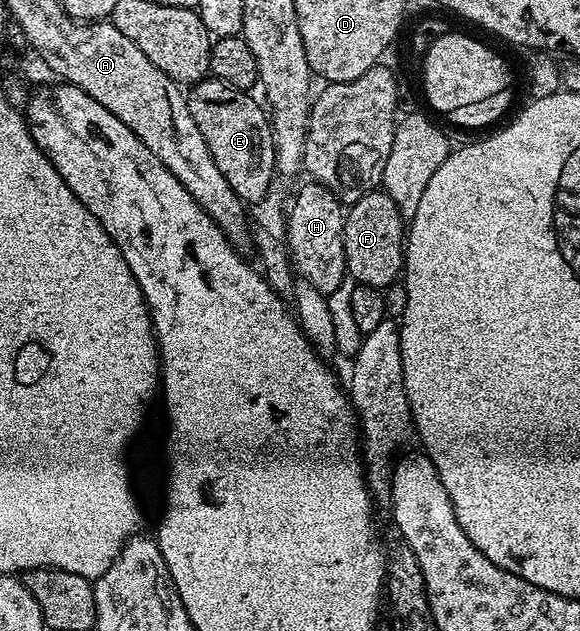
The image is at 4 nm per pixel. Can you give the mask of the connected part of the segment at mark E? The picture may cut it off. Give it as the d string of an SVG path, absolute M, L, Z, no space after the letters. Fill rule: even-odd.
M207 78L189 89L186 105L228 186L247 205L255 206L271 195L270 183L276 179L276 171L271 117L250 95L249 91L228 86L222 80Z

